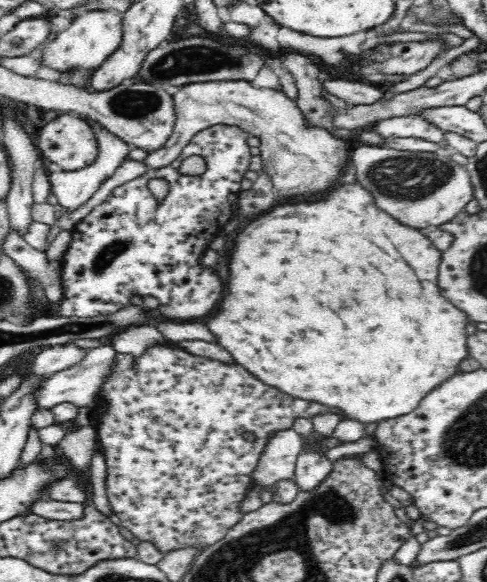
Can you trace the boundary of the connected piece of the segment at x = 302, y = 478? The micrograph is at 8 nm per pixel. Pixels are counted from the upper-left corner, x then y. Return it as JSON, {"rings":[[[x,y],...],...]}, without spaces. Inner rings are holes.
{"rings":[[[302,452],[295,465],[294,482],[299,492],[311,492],[322,483],[332,471],[333,463],[324,454]]]}

